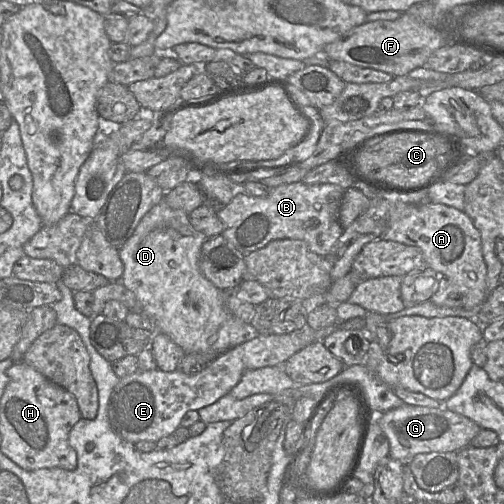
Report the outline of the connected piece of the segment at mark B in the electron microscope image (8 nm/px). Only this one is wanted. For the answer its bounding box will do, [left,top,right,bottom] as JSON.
[217,181,345,257]

